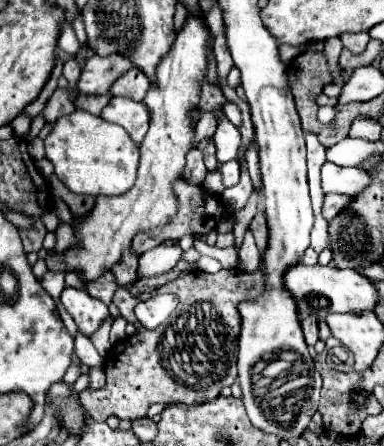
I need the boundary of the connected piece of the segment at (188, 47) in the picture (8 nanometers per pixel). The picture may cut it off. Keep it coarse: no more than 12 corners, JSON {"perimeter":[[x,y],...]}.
{"perimeter":[[187,16],[143,104],[133,188],[99,196],[49,270],[95,280],[139,230],[177,212],[207,72],[205,20]]}

